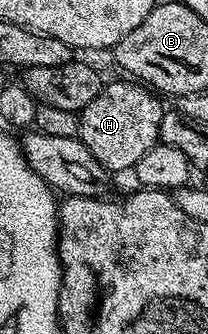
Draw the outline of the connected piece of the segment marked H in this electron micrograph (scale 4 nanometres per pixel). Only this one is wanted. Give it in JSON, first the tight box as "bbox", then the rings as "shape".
{"bbox":[78,79,166,174],"shape":[[[120,79],[124,80],[116,80],[113,84],[105,83],[98,98],[94,98],[94,102],[90,102],[90,106],[86,106],[78,113],[80,118],[78,138],[84,143],[86,150],[90,150],[90,154],[94,154],[94,158],[98,158],[98,162],[108,174],[124,172],[127,168],[128,171],[135,169],[138,158],[142,158],[142,154],[146,154],[146,150],[150,150],[158,143],[162,118],[166,111],[165,105],[160,105],[161,97],[155,91],[149,90],[145,85],[133,82],[131,79]]]}

